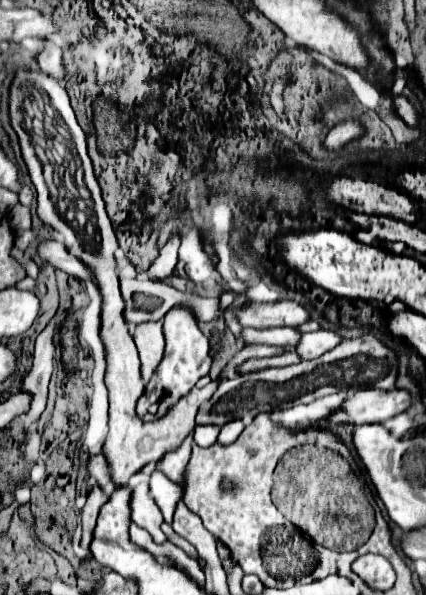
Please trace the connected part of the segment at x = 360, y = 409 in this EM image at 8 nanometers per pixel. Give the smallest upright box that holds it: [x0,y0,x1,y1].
[340,390,410,424]

